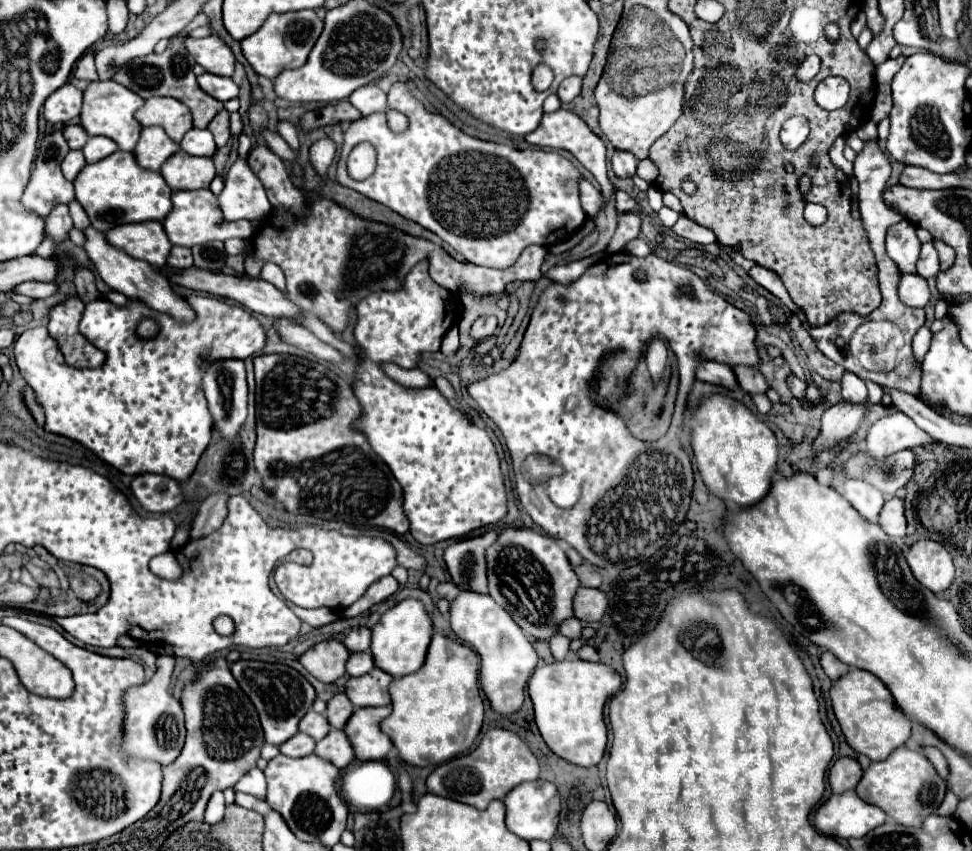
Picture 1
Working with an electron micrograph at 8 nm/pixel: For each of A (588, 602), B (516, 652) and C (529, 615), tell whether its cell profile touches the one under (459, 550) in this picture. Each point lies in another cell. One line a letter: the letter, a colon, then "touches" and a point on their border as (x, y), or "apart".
A: apart
B: touches (474, 592)
C: touches (486, 561)

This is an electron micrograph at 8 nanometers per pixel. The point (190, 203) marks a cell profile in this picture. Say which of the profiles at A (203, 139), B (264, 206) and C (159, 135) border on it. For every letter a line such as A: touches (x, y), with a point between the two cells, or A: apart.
A: apart
B: touches (224, 217)
C: apart

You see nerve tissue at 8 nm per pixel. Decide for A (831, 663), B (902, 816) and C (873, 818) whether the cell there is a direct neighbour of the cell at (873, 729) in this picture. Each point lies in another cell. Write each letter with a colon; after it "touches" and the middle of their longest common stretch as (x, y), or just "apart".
A: touches (842, 675)
B: touches (889, 754)
C: apart

